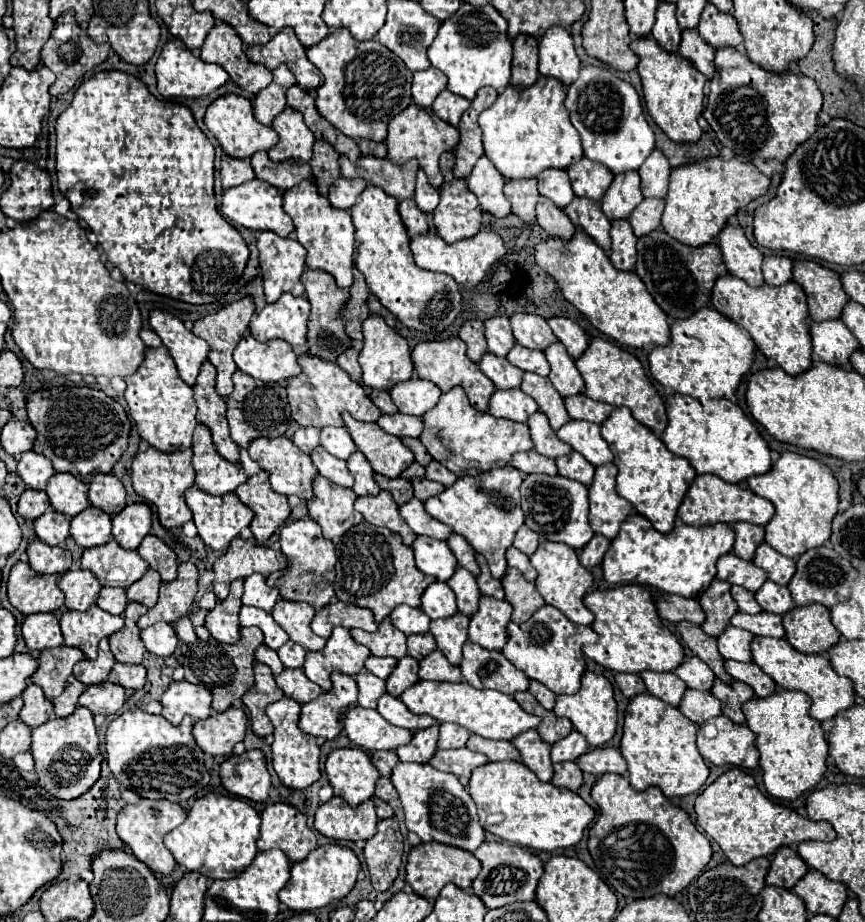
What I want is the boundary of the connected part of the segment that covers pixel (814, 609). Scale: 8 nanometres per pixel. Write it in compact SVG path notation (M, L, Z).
M794 606L792 612L782 616L782 626L786 630L786 640L798 650L806 654L826 652L840 640L840 632L830 622L830 612L826 606Z

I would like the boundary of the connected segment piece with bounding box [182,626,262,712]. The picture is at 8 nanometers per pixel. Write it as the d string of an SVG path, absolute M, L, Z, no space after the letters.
M254 626L240 630L240 642L236 644L220 644L214 638L208 640L196 640L188 646L188 652L184 654L184 670L186 680L192 684L204 684L212 694L212 708L216 712L224 712L230 708L236 700L242 698L242 694L254 684L252 664L254 664L254 650L262 644L262 632Z

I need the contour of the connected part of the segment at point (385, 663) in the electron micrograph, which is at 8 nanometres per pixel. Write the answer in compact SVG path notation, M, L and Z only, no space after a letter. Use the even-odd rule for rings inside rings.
M370 656L364 666L366 666L374 676L386 680L386 678L392 674L392 670L396 668L396 664L398 664L396 658L378 658L378 656Z

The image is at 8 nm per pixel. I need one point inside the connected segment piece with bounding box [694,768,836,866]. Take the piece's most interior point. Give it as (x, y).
(745, 823)

